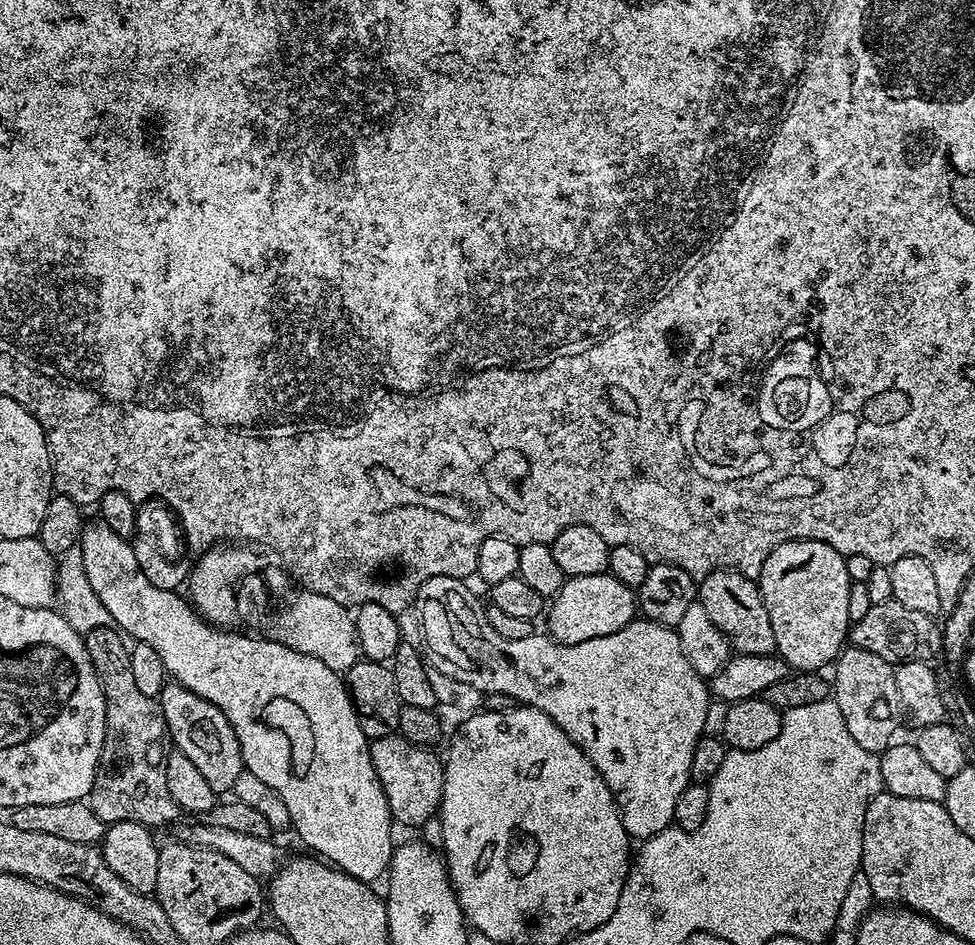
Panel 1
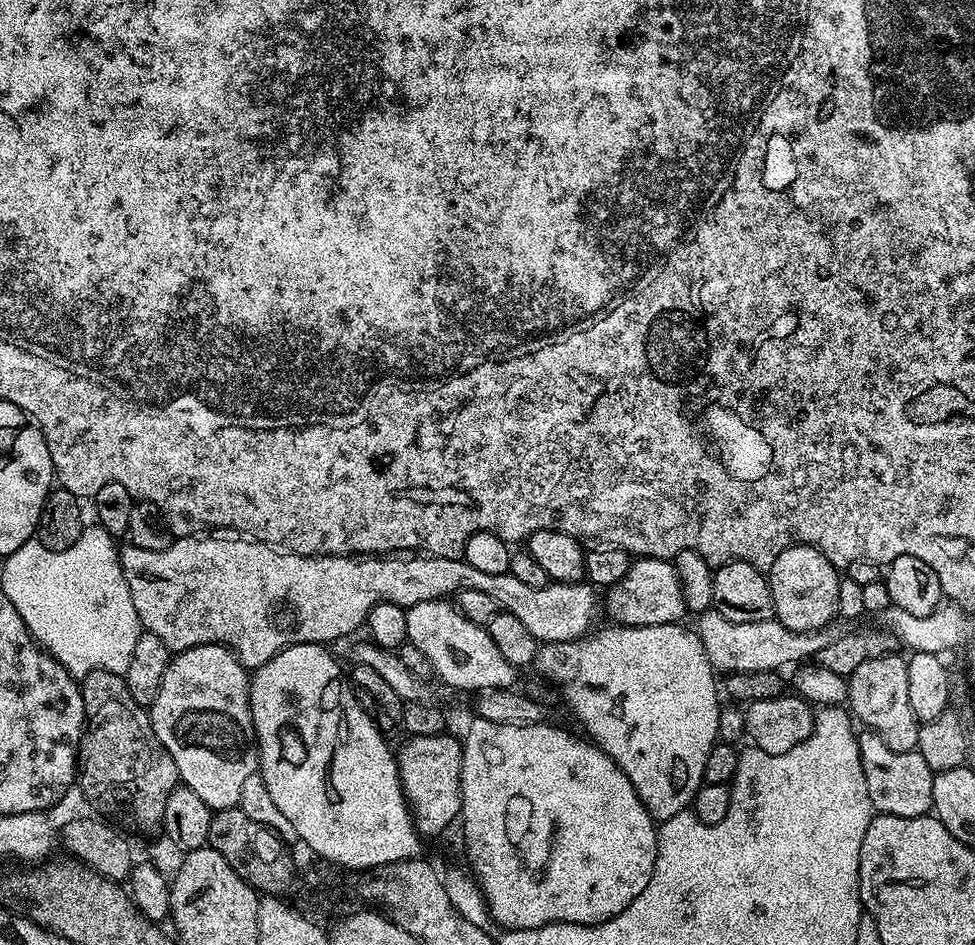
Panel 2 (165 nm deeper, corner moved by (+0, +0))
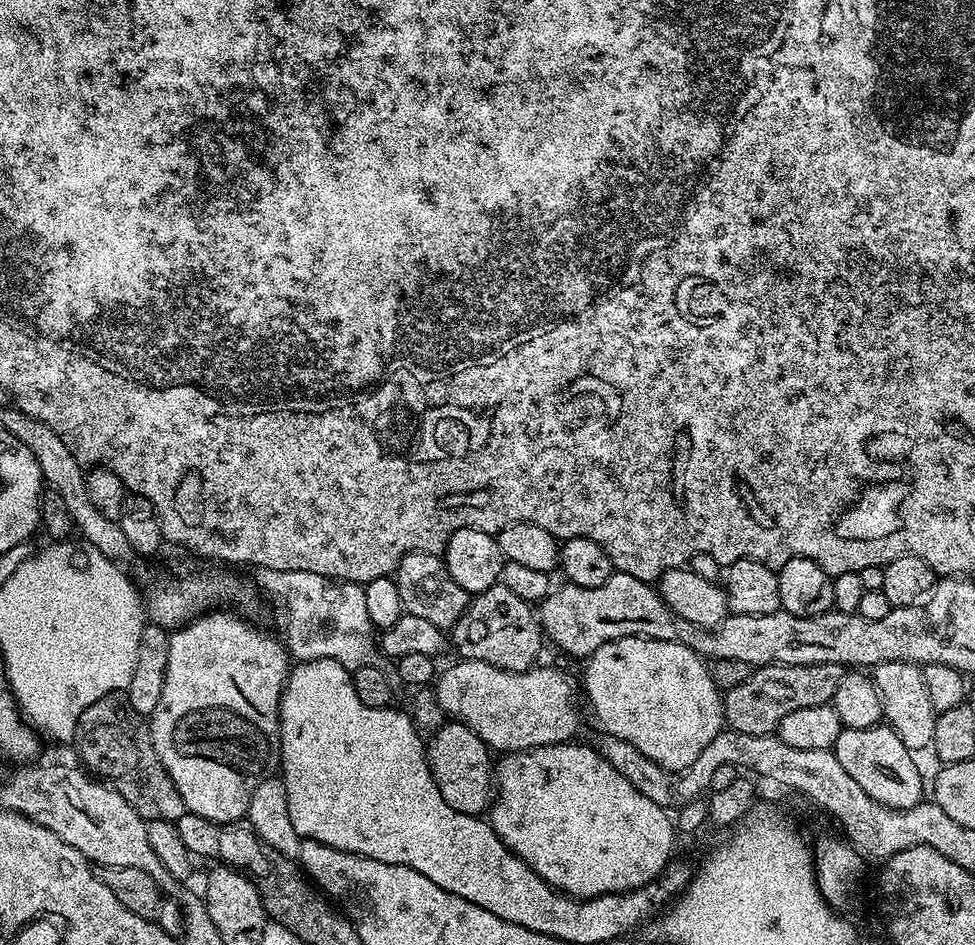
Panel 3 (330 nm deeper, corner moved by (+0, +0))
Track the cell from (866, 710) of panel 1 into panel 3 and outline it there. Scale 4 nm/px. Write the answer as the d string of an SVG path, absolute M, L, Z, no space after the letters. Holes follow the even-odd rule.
M895 660L894 662L882 662L875 665L870 672L876 689L880 695L880 701L884 707L884 720L889 728L892 728L898 738L913 754L931 749L934 738L934 722L937 712L934 706L930 706L930 693L926 690L926 678L921 665L911 664L908 660Z

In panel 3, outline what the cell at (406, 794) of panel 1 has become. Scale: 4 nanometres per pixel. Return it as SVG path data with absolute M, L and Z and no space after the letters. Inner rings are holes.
M445 722L426 740L428 765L442 790L442 798L462 814L480 816L494 799L494 756L488 745L464 724Z

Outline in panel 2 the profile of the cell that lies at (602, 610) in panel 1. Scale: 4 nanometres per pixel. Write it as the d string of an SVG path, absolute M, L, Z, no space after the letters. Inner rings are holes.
M642 556L633 559L628 568L626 578L622 582L607 589L602 600L602 608L608 611L613 625L626 628L638 626L658 626L659 624L674 624L683 621L686 616L684 595L680 579L676 573L675 563L671 559L659 556Z

